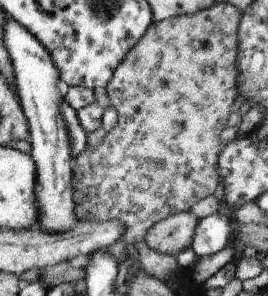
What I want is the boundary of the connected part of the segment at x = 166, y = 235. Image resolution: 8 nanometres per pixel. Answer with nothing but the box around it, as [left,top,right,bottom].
[143,211,198,256]

